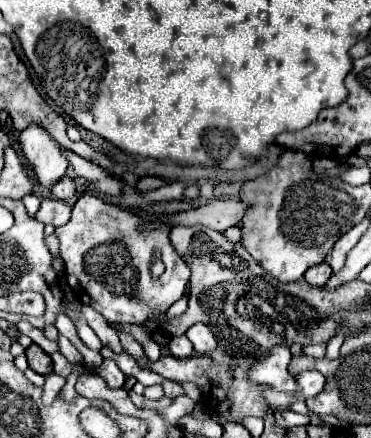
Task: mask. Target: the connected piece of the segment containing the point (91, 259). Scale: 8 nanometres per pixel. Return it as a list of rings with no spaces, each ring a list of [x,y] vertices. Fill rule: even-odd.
[[[82,194],[72,208],[70,222],[54,230],[60,238],[60,256],[66,264],[70,288],[78,294],[78,298],[82,298],[84,290],[90,296],[90,306],[112,324],[146,324],[154,316],[164,314],[182,298],[190,278],[190,268],[170,244],[170,228],[136,232],[136,224],[140,224],[136,214],[120,206],[106,204],[92,194]],[[126,250],[138,274],[126,274]],[[154,258],[160,258],[166,266],[164,274],[158,278],[150,276]]]

